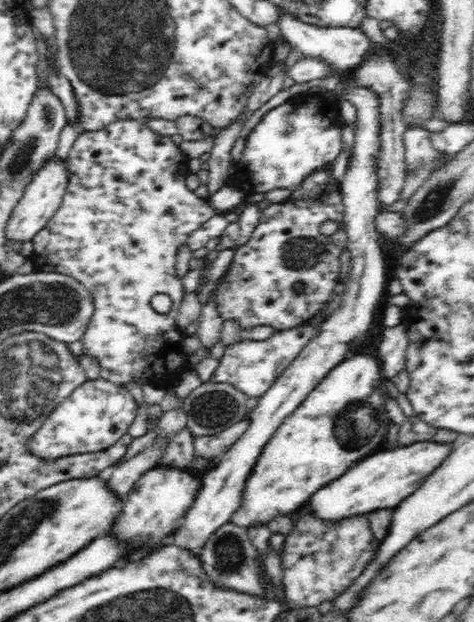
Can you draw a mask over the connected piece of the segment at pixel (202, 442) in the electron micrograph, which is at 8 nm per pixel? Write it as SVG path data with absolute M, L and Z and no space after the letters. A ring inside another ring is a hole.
M250 420L240 421L233 424L230 428L220 431L216 435L202 435L202 437L194 437L193 446L195 454L204 459L218 458L223 454L236 440L244 435L248 429Z

